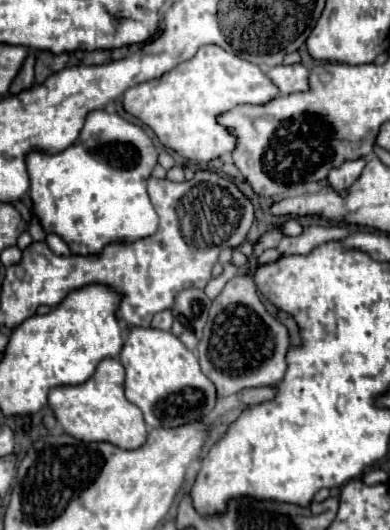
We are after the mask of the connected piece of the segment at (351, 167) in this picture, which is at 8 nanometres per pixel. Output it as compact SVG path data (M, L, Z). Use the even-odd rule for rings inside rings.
M355 159L355 161L345 161L337 169L331 169L327 177L329 185L337 191L345 191L359 177L359 173L363 171L363 165L365 165L365 159Z

